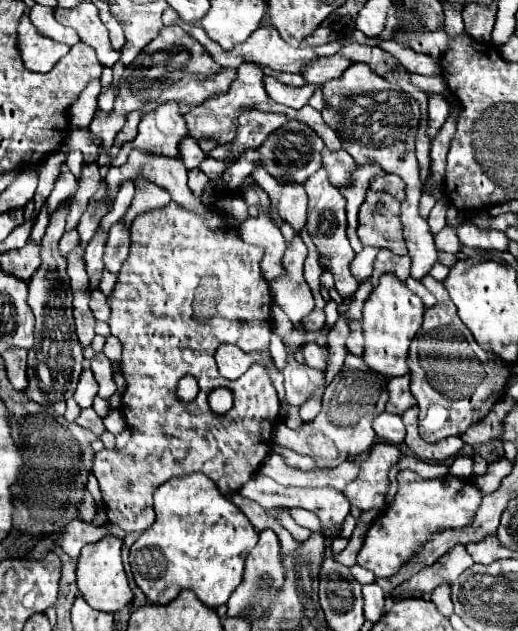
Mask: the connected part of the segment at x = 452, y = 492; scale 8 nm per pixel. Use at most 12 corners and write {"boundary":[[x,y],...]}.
{"boundary":[[398,473],[356,563],[390,577],[424,535],[468,525],[482,493]]}

